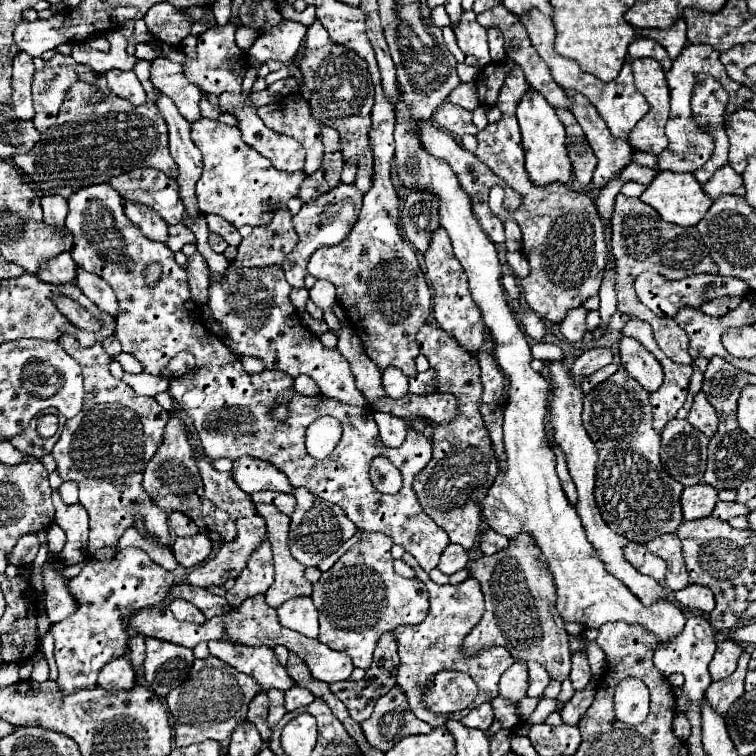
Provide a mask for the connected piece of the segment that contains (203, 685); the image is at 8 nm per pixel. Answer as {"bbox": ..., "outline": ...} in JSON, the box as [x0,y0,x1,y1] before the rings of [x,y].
{"bbox":[165,656,259,754],"outline":[[[207,656],[203,660],[195,660],[189,678],[165,696],[169,712],[175,720],[175,746],[189,746],[213,738],[223,742],[221,754],[227,754],[229,736],[235,726],[245,720],[247,704],[257,692],[259,686],[255,686],[251,676],[237,672],[229,664],[223,664],[219,658]]]}

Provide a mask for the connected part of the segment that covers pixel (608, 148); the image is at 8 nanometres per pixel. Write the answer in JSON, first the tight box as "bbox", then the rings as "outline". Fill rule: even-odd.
{"bbox":[567,90,633,190],"outline":[[[567,90],[567,94],[575,98],[575,108],[571,108],[571,112],[583,128],[595,156],[599,158],[599,164],[593,172],[593,186],[601,190],[633,160],[633,150],[629,142],[611,136],[605,120],[595,112],[595,106],[585,96],[577,96],[577,92],[571,90]]]}

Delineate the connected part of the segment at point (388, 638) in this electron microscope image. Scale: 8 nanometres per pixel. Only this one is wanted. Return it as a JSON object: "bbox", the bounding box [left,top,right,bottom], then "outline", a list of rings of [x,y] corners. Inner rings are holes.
{"bbox":[373,632,397,664],"outline":[[[385,632],[379,638],[379,644],[375,648],[375,660],[373,660],[373,664],[383,664],[383,660],[395,660],[395,656],[397,656],[395,636],[393,636],[393,632]]]}

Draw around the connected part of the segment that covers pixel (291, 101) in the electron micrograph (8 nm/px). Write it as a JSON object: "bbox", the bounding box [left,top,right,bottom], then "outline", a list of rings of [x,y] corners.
{"bbox":[257,94,323,174],"outline":[[[301,94],[279,96],[275,102],[257,108],[257,112],[267,128],[293,136],[305,148],[305,174],[311,174],[319,168],[323,158],[321,122],[311,116],[309,104],[301,98]]]}

